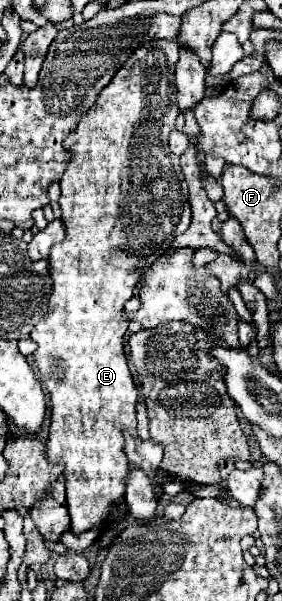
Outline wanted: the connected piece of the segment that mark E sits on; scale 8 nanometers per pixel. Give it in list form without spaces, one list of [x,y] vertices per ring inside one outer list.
[[[161,39],[161,41],[151,41],[151,43],[141,45],[125,61],[125,65],[115,73],[115,77],[109,81],[109,85],[97,97],[95,105],[81,117],[77,129],[65,139],[65,143],[73,151],[73,159],[69,163],[69,167],[65,169],[63,177],[61,177],[61,197],[59,197],[59,205],[61,205],[61,211],[63,211],[61,219],[65,223],[67,235],[61,243],[53,245],[53,249],[49,253],[49,271],[53,275],[49,311],[31,331],[31,339],[37,343],[37,351],[33,353],[35,367],[37,367],[39,377],[43,381],[43,389],[49,391],[49,399],[51,399],[51,427],[49,427],[49,441],[47,441],[47,461],[51,465],[61,463],[65,467],[63,477],[65,477],[65,487],[67,487],[67,509],[69,509],[69,517],[71,517],[71,531],[81,535],[89,529],[99,529],[99,537],[93,541],[93,547],[97,551],[109,549],[113,545],[113,541],[121,533],[119,525],[125,521],[125,511],[121,511],[121,509],[125,505],[123,497],[125,497],[125,481],[129,477],[129,461],[127,461],[125,451],[123,451],[123,445],[125,445],[123,433],[129,431],[135,439],[139,437],[137,435],[137,419],[135,419],[137,387],[131,379],[127,359],[125,359],[125,353],[123,353],[123,335],[127,333],[127,321],[119,315],[119,309],[123,309],[125,301],[133,297],[137,273],[141,273],[141,269],[149,269],[149,265],[153,265],[153,261],[157,261],[157,257],[163,255],[163,251],[169,247],[169,243],[177,235],[185,233],[189,223],[191,223],[191,209],[189,209],[189,201],[187,201],[189,193],[187,193],[187,183],[183,179],[183,171],[181,171],[181,165],[179,165],[179,157],[173,155],[171,149],[167,149],[169,133],[175,129],[175,119],[179,115],[177,87],[175,87],[175,63],[177,63],[177,59],[179,59],[177,41],[163,41]]]

